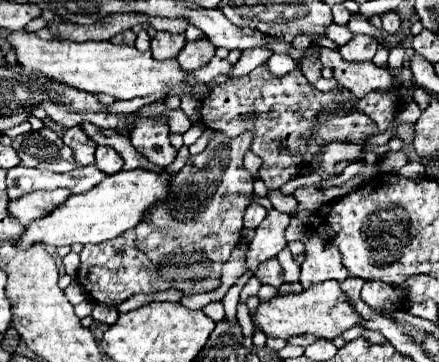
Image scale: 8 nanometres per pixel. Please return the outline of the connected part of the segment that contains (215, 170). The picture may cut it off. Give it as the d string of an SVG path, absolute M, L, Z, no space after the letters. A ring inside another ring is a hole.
M250 132L232 140L216 134L206 150L192 156L174 176L170 200L162 208L146 212L146 220L133 232L118 236L118 240L84 246L76 280L88 298L98 304L118 306L138 292L150 294L176 288L187 295L208 292L210 288L216 290L220 286L222 264L228 262L230 252L240 242L242 216L254 196L254 180L242 168L242 158L250 150L250 144Z

